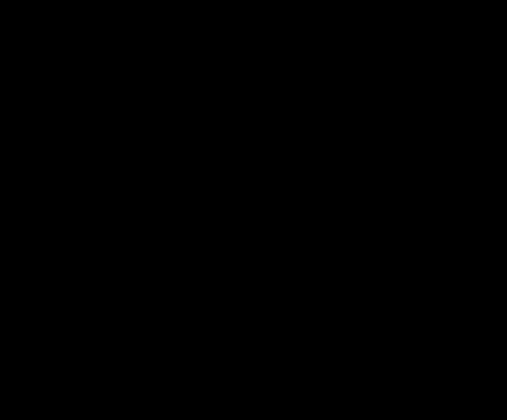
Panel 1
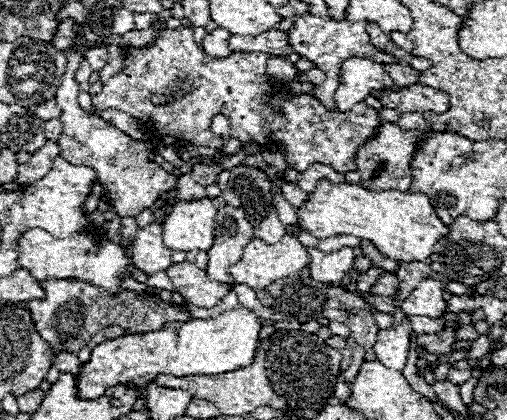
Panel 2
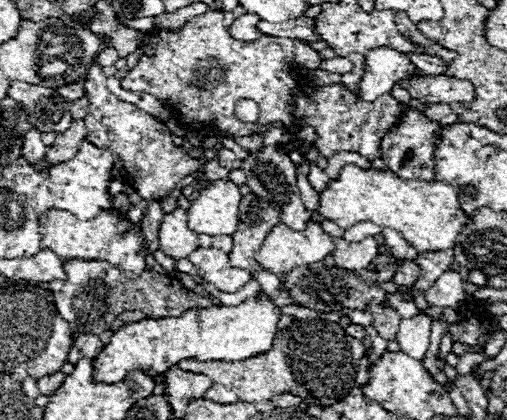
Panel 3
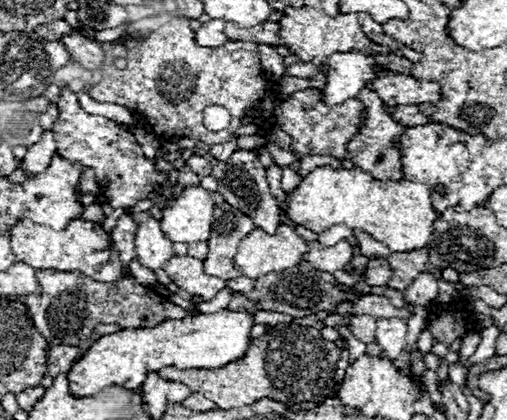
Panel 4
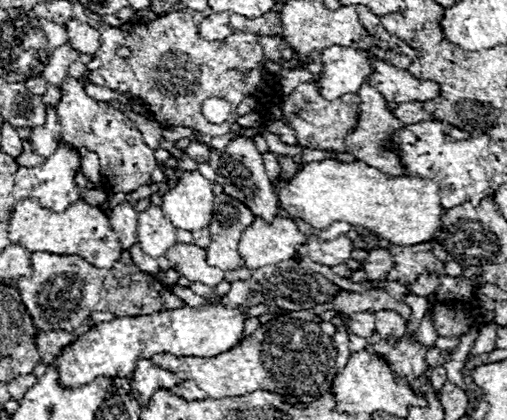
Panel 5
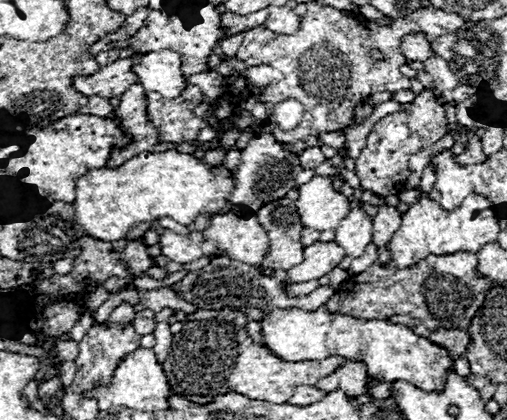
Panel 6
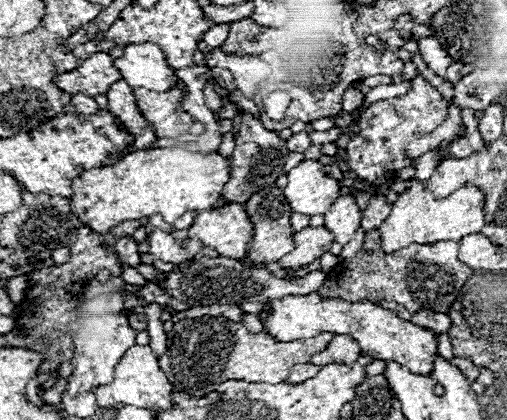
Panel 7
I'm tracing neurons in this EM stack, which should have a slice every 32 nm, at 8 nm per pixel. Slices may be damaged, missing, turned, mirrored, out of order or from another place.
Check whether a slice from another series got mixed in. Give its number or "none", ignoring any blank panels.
none

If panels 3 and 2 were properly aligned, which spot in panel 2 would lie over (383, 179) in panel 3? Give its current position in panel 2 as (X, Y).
(358, 189)

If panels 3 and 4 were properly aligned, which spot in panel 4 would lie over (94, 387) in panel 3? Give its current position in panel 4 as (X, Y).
(73, 400)

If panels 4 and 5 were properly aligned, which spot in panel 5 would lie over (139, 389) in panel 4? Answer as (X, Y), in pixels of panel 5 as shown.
(131, 378)

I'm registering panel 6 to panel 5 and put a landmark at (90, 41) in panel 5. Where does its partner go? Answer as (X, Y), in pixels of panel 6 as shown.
(407, 47)

